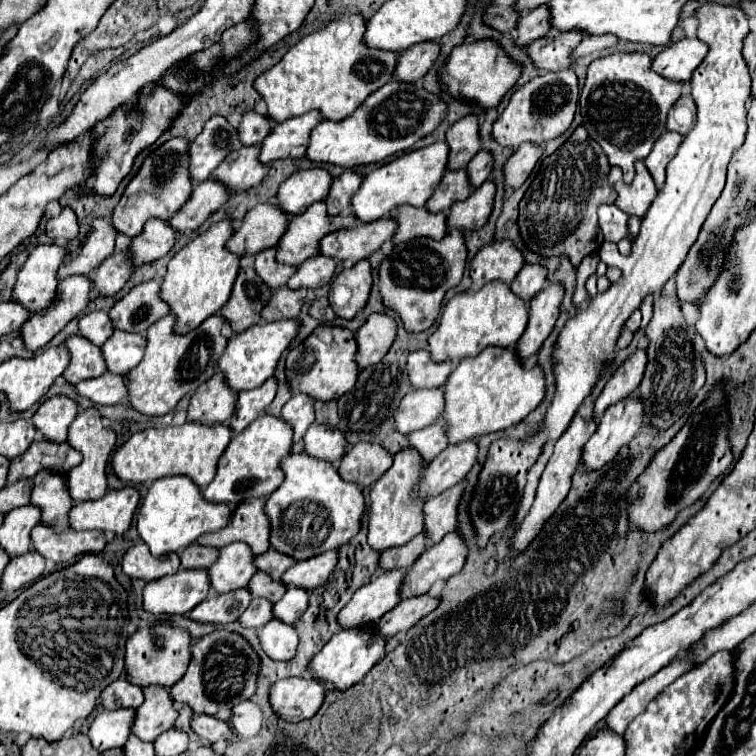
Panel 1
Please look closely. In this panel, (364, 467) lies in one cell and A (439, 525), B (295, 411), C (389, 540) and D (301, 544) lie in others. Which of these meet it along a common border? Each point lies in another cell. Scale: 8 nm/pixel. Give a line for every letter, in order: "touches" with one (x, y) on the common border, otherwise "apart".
A: apart
B: apart
C: touches (385, 472)
D: touches (346, 480)

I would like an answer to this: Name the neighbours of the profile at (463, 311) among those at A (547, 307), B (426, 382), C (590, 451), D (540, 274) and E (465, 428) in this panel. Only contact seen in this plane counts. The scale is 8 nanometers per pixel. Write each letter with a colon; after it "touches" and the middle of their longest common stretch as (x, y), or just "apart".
A: touches (525, 328)
B: touches (437, 363)
C: apart
D: touches (516, 297)
E: touches (483, 351)

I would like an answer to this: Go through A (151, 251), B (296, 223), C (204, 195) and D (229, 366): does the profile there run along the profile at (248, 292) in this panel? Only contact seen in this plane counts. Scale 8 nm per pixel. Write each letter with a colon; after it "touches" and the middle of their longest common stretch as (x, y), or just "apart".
A: apart
B: apart
C: apart
D: touches (246, 328)

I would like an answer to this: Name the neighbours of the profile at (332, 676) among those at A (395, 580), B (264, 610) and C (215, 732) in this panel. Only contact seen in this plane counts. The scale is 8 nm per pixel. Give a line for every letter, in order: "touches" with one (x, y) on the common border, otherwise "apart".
A: touches (356, 628)
B: apart
C: apart

